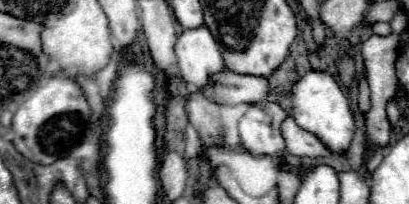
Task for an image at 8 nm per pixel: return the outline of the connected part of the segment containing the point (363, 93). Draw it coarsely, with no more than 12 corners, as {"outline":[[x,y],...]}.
{"outline":[[363,77],[359,81],[359,109],[369,111],[369,85]]}

